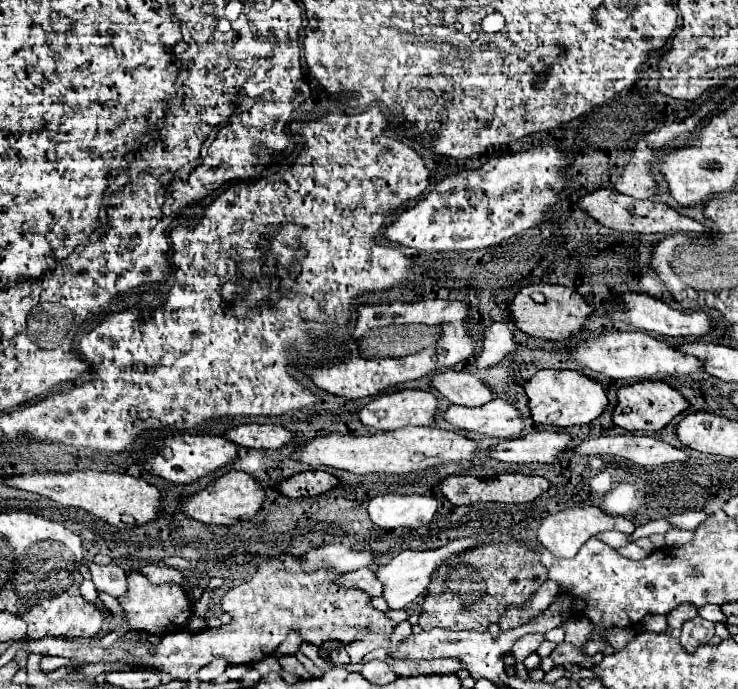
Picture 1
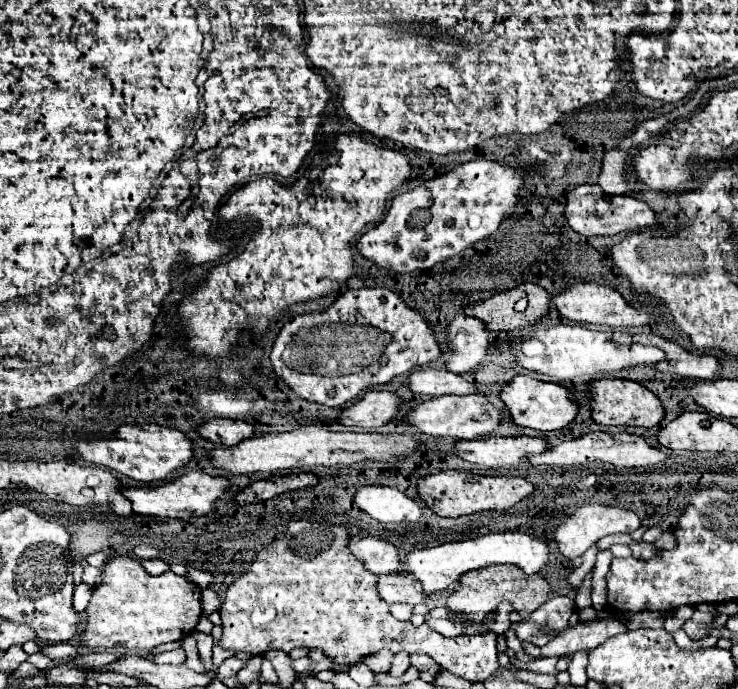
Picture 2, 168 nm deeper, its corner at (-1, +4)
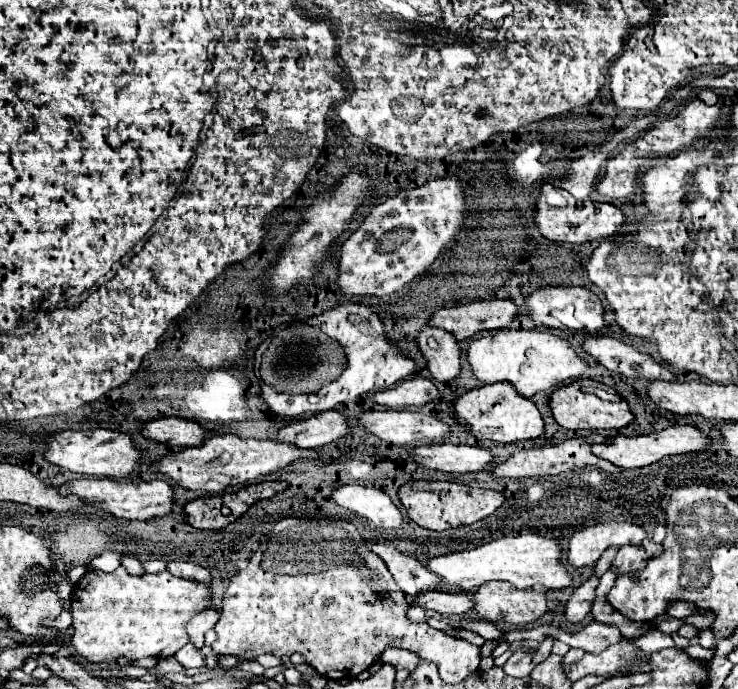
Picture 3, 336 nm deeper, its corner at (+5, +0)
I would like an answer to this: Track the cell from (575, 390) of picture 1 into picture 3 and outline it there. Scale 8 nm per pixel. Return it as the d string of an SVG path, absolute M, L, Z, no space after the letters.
M494 383L472 389L456 399L452 399L452 415L458 425L470 427L476 439L490 439L496 443L514 443L524 439L540 437L544 431L544 421L538 407L530 401L520 397L510 383Z

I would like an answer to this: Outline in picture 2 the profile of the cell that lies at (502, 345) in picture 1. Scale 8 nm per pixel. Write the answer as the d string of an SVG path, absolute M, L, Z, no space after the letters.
M456 315L448 325L448 345L454 349L454 357L446 367L454 373L466 373L480 365L490 351L490 331L476 317Z

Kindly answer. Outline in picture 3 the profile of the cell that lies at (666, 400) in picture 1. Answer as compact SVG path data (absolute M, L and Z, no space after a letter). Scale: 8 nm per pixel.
M578 379L570 385L558 387L552 395L550 395L550 411L554 421L564 427L564 429L572 429L572 431L580 431L580 429L590 429L590 431L600 431L600 429L620 429L626 427L634 415L628 409L628 403L624 399L620 399L614 389L610 389L604 383L592 381L592 379Z

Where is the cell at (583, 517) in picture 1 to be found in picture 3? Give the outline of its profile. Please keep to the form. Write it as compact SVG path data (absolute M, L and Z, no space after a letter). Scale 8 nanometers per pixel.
M610 521L604 525L582 527L570 539L568 561L574 567L594 565L608 547L640 545L646 537L646 531L634 523Z

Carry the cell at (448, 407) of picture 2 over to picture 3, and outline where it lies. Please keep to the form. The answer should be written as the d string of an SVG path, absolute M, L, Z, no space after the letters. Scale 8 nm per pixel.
M370 411L358 413L356 419L368 433L390 445L414 447L450 433L450 427L440 419L414 411Z

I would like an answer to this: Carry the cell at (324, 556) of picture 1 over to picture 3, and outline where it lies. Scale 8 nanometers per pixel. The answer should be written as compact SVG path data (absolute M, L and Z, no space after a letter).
M380 543L370 545L370 551L374 551L376 555L380 555L384 559L384 563L388 565L398 587L406 589L406 595L418 597L420 593L442 589L440 577L436 577L432 571L428 571L414 557L408 557L408 555L396 551L394 547L380 545Z

